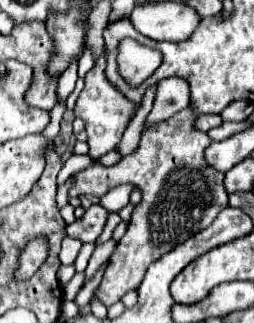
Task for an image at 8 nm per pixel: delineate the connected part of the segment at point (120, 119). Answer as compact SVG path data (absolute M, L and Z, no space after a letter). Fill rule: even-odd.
M105 55L101 59L97 59L97 63L93 65L93 69L85 75L85 87L75 103L75 117L81 117L85 121L85 131L87 131L87 143L89 143L89 153L91 153L91 159L99 159L109 151L113 151L121 137L123 137L123 131L127 129L129 125L129 119L133 115L133 105L121 95L117 93L115 87L109 85L105 73Z

